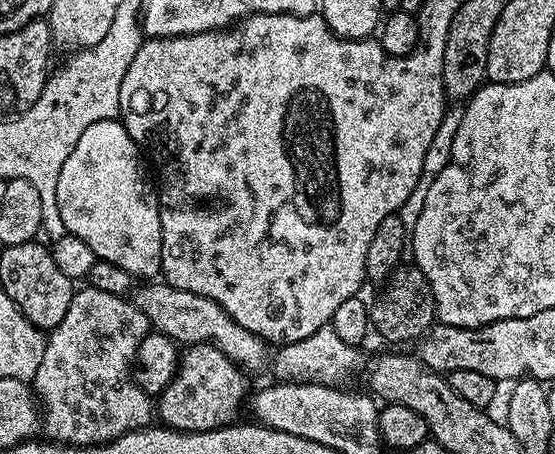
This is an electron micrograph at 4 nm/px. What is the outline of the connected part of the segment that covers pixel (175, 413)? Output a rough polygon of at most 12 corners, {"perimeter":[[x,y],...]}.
{"perimeter":[[211,342],[189,345],[154,410],[169,430],[233,425],[249,375]]}

